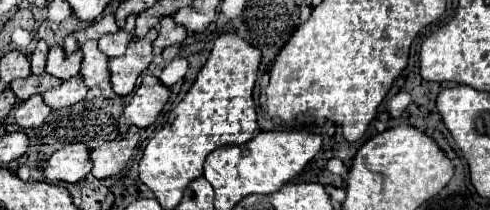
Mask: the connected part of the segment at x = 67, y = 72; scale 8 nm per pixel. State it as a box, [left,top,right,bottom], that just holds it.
[47,46,81,80]

